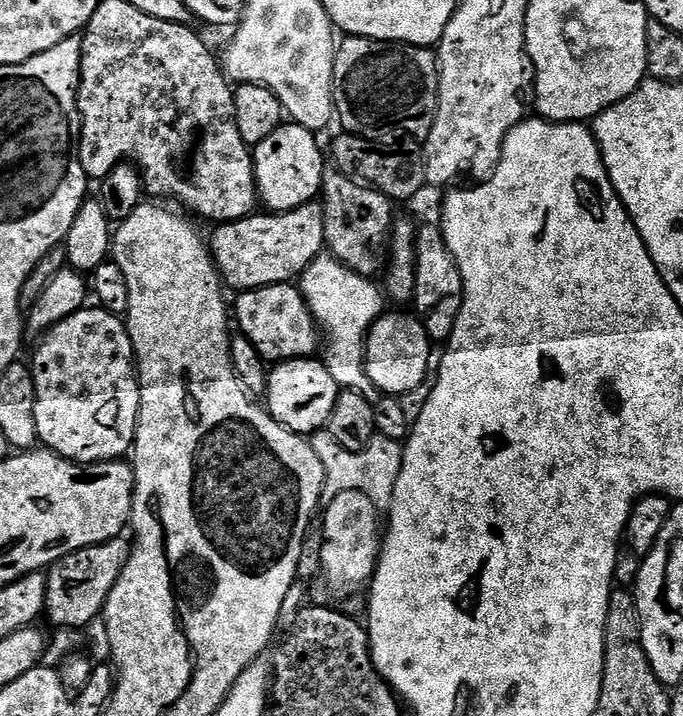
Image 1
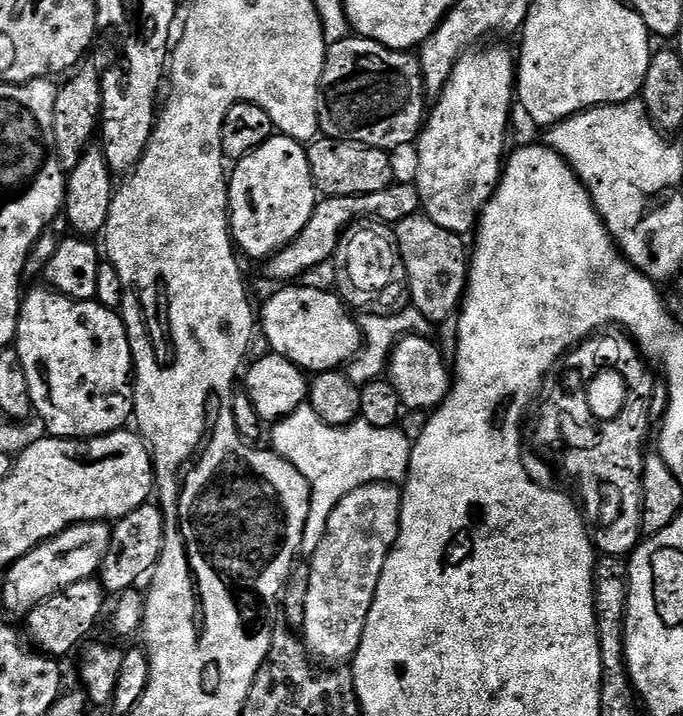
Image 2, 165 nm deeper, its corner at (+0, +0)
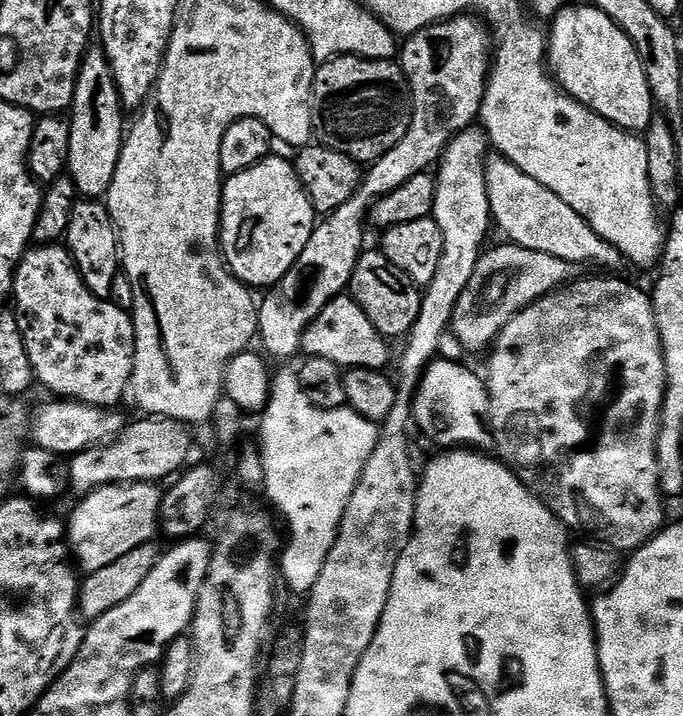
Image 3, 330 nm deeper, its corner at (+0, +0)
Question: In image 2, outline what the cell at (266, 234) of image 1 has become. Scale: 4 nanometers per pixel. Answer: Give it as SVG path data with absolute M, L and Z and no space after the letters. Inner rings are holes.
M393 182L386 190L378 190L374 194L361 196L326 196L317 203L314 214L310 214L310 222L302 230L298 238L294 238L282 250L278 250L266 261L268 276L276 282L296 282L303 272L316 268L333 259L340 235L355 220L380 220L383 224L398 225L406 218L417 215L421 211L420 195L415 183L400 184Z

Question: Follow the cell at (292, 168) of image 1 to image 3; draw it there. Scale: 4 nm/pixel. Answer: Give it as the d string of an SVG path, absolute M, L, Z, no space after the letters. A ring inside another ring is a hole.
M270 154L262 162L227 177L224 180L224 198L220 202L218 243L224 262L233 276L252 290L271 288L291 270L294 262L298 262L302 250L306 250L306 242L310 242L312 231L318 223L318 213L313 210L310 198L298 178L295 163L276 155Z

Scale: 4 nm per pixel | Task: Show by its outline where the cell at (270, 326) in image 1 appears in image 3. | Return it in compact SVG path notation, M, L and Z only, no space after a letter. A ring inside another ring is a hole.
M341 294L320 311L314 322L310 322L300 347L305 357L324 358L326 362L334 362L341 370L369 368L378 372L387 369L388 344L389 341L376 329L374 322L366 318L366 310L362 310L351 295Z

